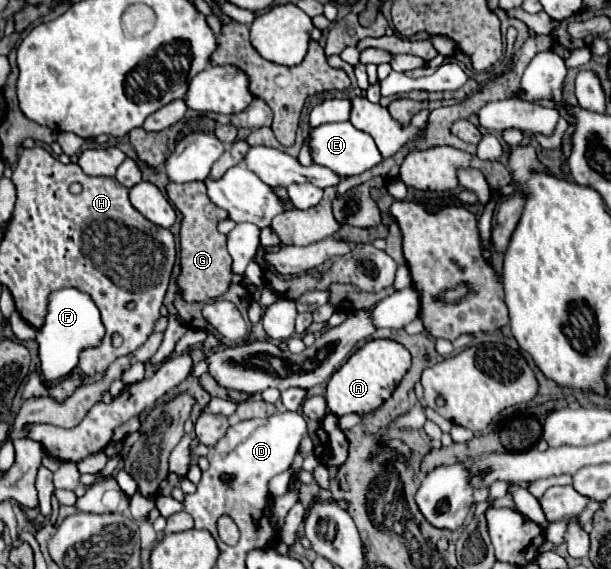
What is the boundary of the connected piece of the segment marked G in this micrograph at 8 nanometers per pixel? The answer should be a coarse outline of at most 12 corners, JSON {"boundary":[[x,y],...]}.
{"boundary":[[201,181],[169,183],[183,213],[185,301],[221,297],[233,277],[227,217]]}

